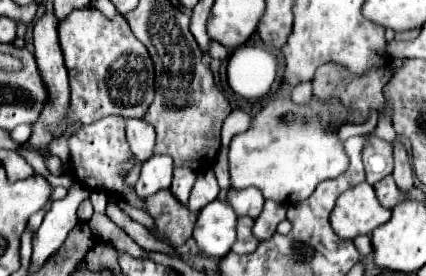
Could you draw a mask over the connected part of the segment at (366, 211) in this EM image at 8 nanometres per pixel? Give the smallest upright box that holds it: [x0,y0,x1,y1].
[330,184,392,238]

